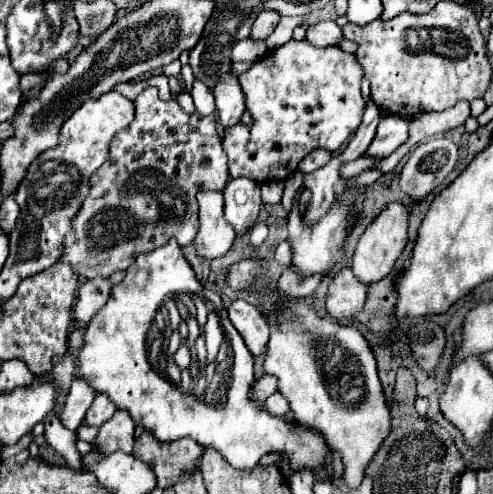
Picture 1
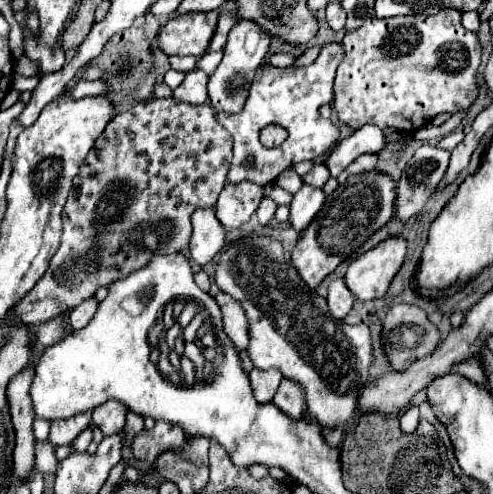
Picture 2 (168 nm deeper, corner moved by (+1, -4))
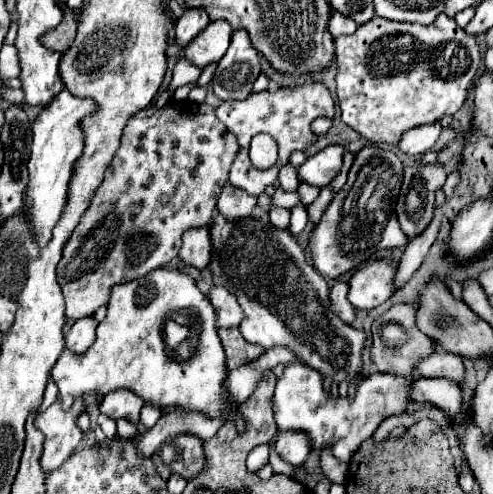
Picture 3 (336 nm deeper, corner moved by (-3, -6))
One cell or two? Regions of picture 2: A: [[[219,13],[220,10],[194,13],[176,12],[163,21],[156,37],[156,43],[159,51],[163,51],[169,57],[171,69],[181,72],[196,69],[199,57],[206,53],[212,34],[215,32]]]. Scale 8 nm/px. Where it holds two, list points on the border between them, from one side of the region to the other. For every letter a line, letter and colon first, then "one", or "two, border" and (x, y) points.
A: two, border (169, 57), (174, 55), (194, 55), (198, 57)

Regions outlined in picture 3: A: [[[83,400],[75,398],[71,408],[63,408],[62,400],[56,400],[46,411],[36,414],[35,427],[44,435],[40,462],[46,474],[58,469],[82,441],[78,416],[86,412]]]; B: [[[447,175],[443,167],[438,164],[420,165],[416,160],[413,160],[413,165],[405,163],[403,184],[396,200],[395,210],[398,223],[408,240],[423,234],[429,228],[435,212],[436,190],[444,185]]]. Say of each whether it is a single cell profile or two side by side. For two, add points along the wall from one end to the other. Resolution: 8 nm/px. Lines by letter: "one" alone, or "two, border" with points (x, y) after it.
A: one
B: one

